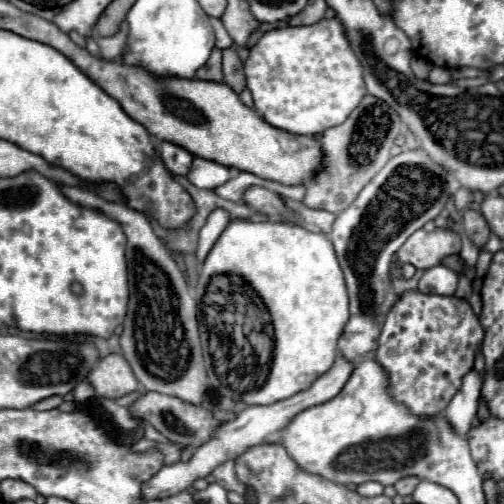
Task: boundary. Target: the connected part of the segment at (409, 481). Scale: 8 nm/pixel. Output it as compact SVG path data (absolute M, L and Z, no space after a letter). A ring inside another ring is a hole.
M408 476L408 478L402 478L402 480L398 480L396 484L394 484L394 488L396 488L396 492L400 494L400 496L410 496L412 492L414 492L414 488L416 488L416 484L418 484L420 480L418 478L414 478L414 476Z

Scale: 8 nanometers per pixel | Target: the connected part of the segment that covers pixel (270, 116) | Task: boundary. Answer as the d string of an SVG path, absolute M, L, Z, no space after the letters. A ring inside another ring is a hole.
M338 18L266 32L260 42L250 48L244 72L256 112L268 124L292 134L322 134L342 124L368 94L362 64L354 58L354 50Z

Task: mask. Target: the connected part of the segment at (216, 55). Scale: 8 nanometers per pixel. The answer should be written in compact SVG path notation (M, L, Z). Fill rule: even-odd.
M218 48L212 50L208 62L196 72L196 78L212 80L212 82L222 82L222 52Z

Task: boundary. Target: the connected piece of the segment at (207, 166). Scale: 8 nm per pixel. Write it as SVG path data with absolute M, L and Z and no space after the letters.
M196 156L194 162L192 162L192 168L188 172L188 180L198 188L212 190L212 188L230 180L230 168L222 166L218 162L204 160L204 158Z

